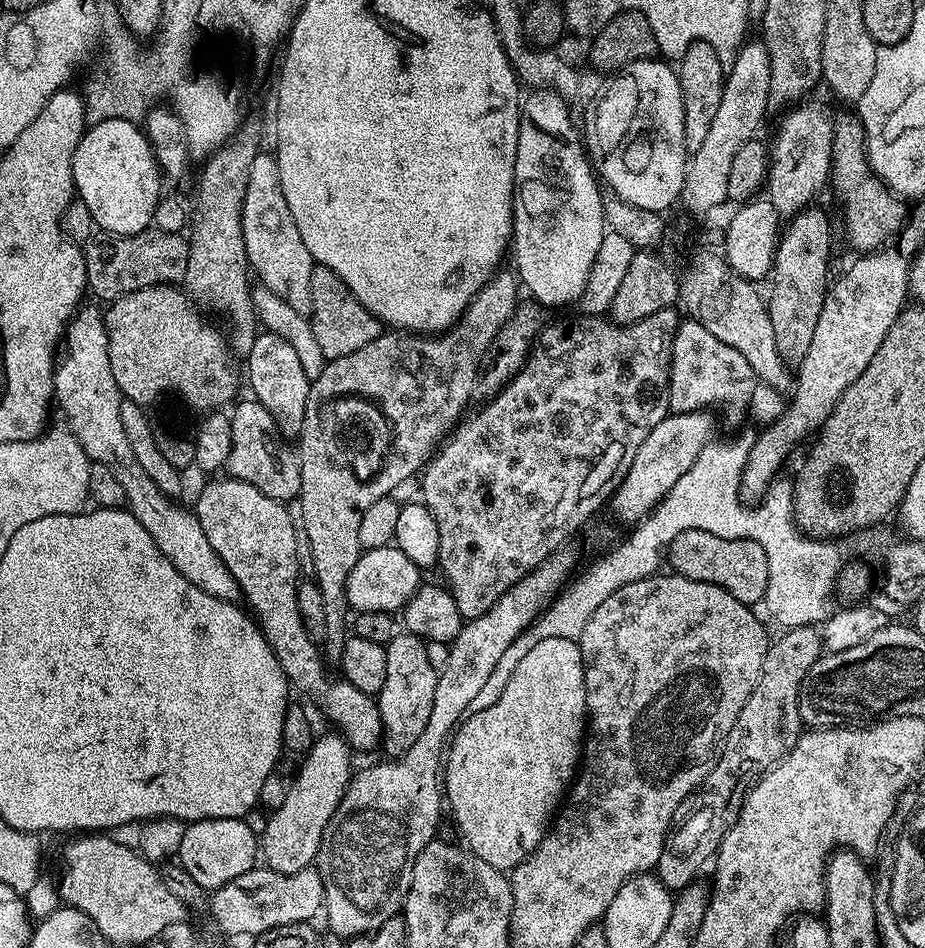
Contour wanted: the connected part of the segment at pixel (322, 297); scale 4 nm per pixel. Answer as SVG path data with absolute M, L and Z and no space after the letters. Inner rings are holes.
M316 264L310 274L310 294L312 295L312 310L310 319L314 338L318 338L318 346L322 346L325 361L346 358L346 354L354 354L354 350L362 350L366 342L374 342L374 338L382 335L382 325L373 312L366 310L358 298L326 266Z

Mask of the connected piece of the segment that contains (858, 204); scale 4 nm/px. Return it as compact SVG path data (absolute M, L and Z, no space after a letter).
M855 115L835 121L832 130L831 183L844 203L844 228L848 238L858 250L881 249L903 229L905 201L884 187L868 167L868 154L864 151L864 128Z

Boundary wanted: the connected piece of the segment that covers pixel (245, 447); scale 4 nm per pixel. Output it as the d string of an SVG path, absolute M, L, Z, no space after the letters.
M249 402L235 405L236 413L231 413L233 446L226 463L227 475L233 480L250 482L266 498L274 498L281 502L295 501L300 494L302 474L300 473L300 457L297 449L287 444L280 427L273 421L266 406Z

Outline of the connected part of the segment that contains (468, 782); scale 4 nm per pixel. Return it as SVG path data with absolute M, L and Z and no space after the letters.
M545 638L538 642L530 654L522 659L514 669L514 674L510 677L510 682L506 685L506 690L498 702L489 706L486 710L481 710L474 714L469 720L463 721L455 729L450 740L450 747L446 752L446 763L442 768L442 792L446 797L446 804L452 807L452 816L456 819L456 824L460 827L460 832L464 835L463 843L469 852L474 853L482 862L490 862L490 866L501 870L511 870L517 868L524 860L535 852L536 848L544 841L544 833L550 827L550 821L554 813L561 807L566 793L571 789L577 775L578 765L582 760L582 745L586 739L586 721L589 719L588 699L586 698L586 682L584 681L584 663L580 653L580 645L570 638Z

